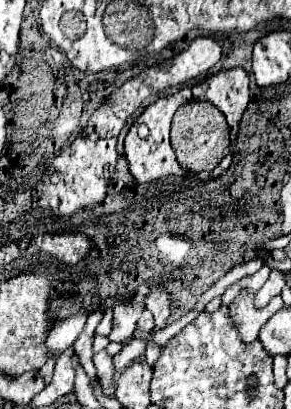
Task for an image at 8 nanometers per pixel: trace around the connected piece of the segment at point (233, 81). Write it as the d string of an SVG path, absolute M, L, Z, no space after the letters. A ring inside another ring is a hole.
M243 69L221 71L207 79L208 87L203 99L213 103L225 117L235 137L249 107L249 77Z

